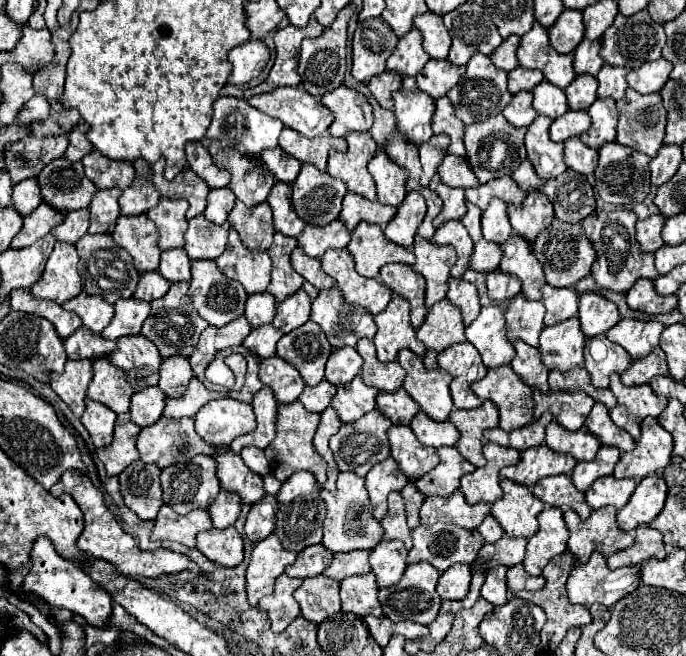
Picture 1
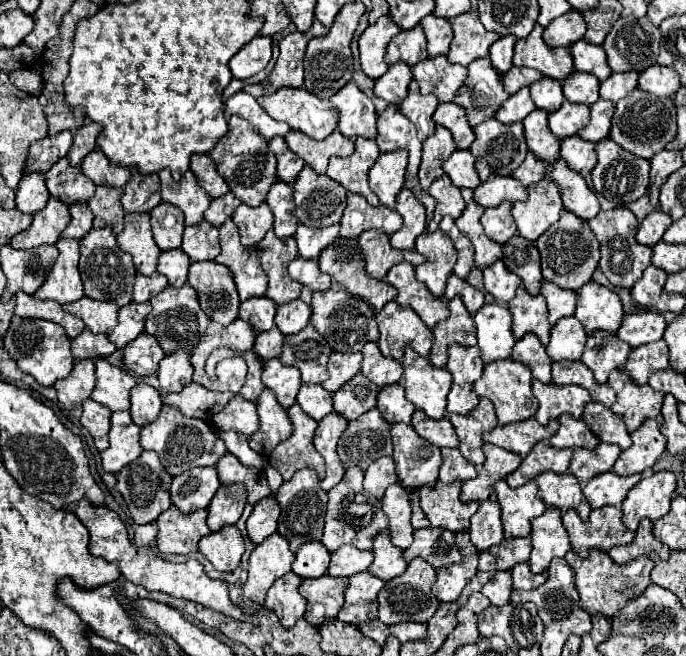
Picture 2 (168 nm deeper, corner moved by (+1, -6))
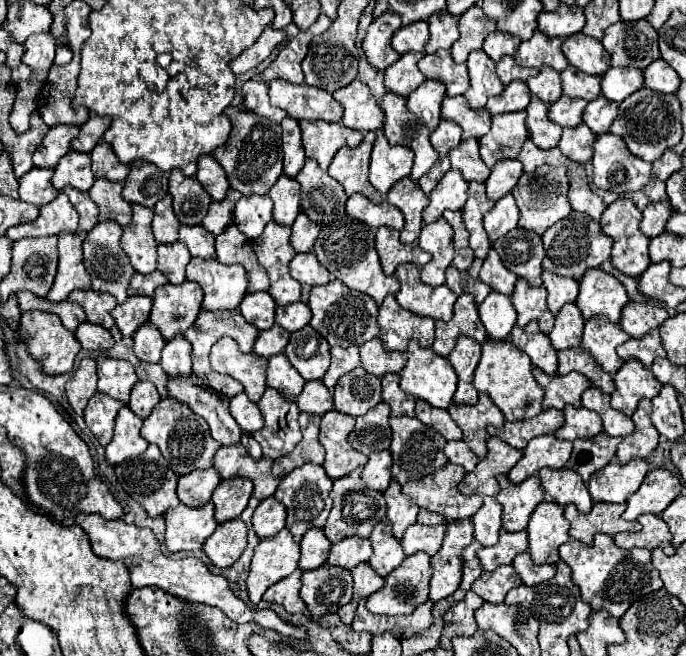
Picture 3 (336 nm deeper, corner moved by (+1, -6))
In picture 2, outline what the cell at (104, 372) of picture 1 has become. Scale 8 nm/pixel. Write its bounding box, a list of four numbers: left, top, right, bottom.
[92,359,136,411]

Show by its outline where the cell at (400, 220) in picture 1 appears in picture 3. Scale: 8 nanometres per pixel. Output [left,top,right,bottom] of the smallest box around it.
[386,177,428,245]

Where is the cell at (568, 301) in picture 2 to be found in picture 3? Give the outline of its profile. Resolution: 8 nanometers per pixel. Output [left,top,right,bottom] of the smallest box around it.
[542,271,578,315]

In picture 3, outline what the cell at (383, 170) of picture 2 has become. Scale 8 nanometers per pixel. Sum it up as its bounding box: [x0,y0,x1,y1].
[370,131,414,197]

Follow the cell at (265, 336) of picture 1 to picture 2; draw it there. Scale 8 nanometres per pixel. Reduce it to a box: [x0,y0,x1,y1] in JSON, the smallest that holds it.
[254,327,284,361]

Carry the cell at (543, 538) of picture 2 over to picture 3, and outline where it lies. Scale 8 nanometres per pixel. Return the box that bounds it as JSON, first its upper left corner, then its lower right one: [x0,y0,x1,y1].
[526,501,570,565]

